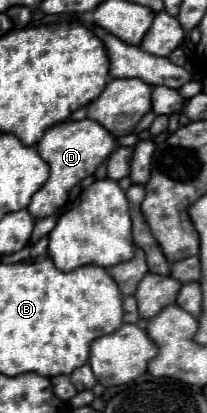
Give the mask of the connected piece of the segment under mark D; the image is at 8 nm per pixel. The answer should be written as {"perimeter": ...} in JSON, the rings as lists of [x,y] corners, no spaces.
{"perimeter":[[[78,120],[78,122],[62,122],[46,130],[42,140],[36,144],[40,156],[48,162],[50,166],[50,178],[48,182],[32,196],[32,202],[28,206],[30,214],[40,220],[46,216],[56,214],[66,202],[68,202],[68,192],[84,178],[92,176],[96,168],[114,152],[116,148],[116,138],[96,120]]]}

